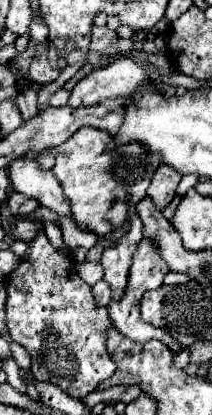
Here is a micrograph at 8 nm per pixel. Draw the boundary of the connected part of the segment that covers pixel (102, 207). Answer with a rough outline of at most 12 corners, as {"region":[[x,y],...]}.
{"region":[[82,127],[52,171],[78,225],[106,235],[146,197],[162,157]]}

